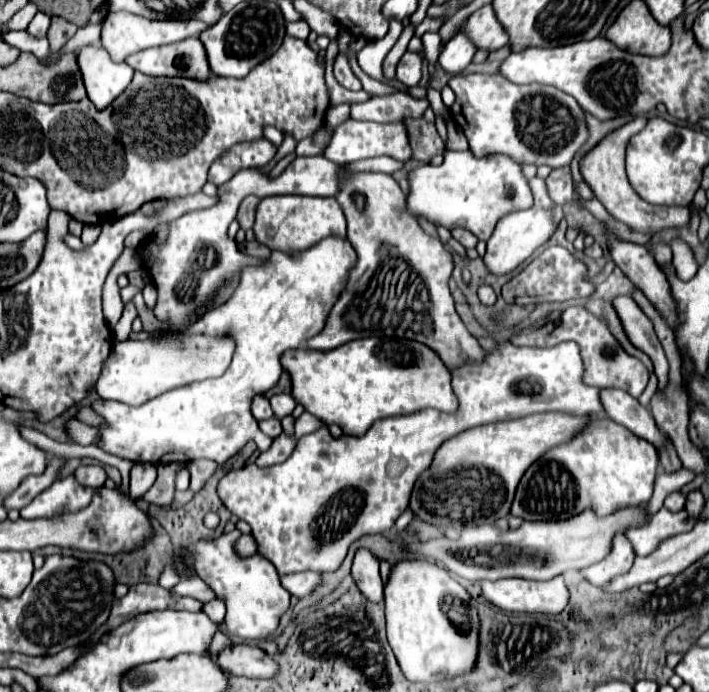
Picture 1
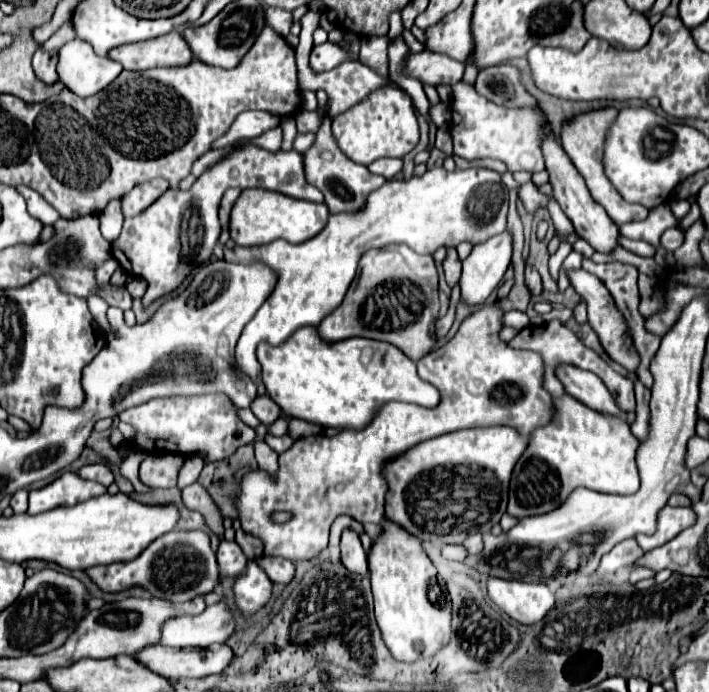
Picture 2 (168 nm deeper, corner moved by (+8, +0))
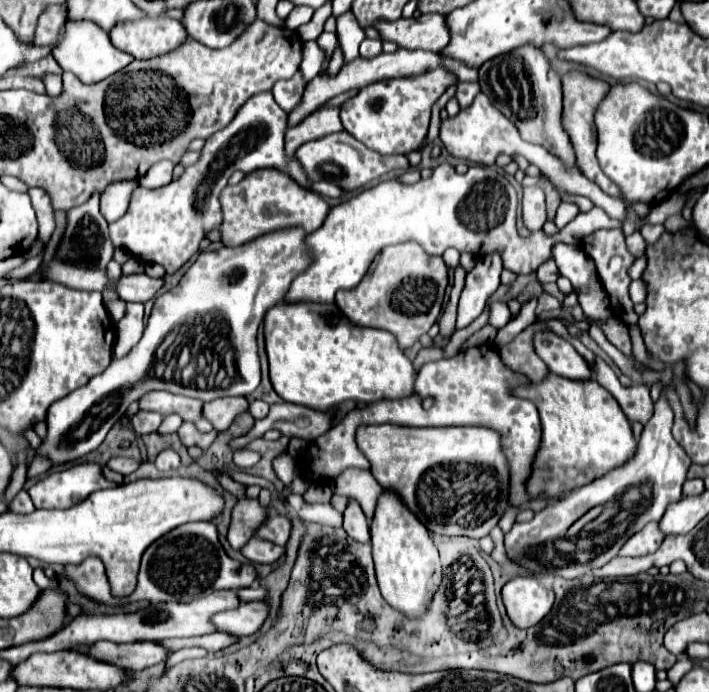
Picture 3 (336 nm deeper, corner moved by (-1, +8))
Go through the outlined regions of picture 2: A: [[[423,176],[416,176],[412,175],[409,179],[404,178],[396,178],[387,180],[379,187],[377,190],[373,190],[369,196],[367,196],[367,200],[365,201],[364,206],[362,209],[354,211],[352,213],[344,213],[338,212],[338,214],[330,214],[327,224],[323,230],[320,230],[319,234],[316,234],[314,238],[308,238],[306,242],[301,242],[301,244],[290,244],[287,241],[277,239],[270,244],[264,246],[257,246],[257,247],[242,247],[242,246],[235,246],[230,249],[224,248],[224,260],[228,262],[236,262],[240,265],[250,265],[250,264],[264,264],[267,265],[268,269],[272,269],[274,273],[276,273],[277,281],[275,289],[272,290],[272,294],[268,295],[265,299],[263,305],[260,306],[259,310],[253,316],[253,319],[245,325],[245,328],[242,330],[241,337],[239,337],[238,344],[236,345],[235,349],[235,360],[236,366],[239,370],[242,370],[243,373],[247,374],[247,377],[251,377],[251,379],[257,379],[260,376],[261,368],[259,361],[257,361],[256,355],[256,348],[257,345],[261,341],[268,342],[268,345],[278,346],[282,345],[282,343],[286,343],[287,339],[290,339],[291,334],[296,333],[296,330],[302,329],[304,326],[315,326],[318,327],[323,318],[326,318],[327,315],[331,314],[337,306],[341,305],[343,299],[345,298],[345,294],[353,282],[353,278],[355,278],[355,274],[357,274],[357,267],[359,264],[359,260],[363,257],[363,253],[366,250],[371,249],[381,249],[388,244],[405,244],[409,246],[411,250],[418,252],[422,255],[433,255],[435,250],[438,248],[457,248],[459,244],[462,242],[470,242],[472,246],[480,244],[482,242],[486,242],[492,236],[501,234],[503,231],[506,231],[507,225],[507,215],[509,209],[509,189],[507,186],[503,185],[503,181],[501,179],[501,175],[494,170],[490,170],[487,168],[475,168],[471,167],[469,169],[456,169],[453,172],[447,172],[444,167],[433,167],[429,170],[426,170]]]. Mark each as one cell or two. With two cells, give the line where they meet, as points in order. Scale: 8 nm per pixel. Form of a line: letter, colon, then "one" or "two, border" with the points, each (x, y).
A: one

